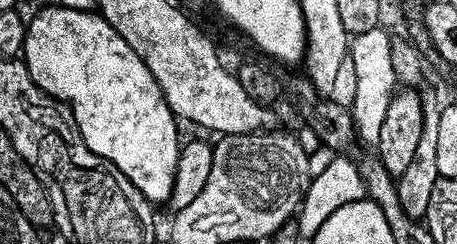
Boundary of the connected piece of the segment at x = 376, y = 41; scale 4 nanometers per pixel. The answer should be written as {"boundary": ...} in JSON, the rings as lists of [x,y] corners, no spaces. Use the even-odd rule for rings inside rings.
{"boundary":[[[381,26],[376,29],[368,29],[368,33],[353,36],[348,43],[348,63],[349,66],[354,66],[354,107],[352,106],[354,130],[359,140],[362,138],[370,145],[377,144],[380,137],[380,125],[384,121],[384,113],[388,113],[390,99],[396,93],[396,80],[392,69],[392,51],[390,49],[391,36],[385,35],[384,31]]]}

